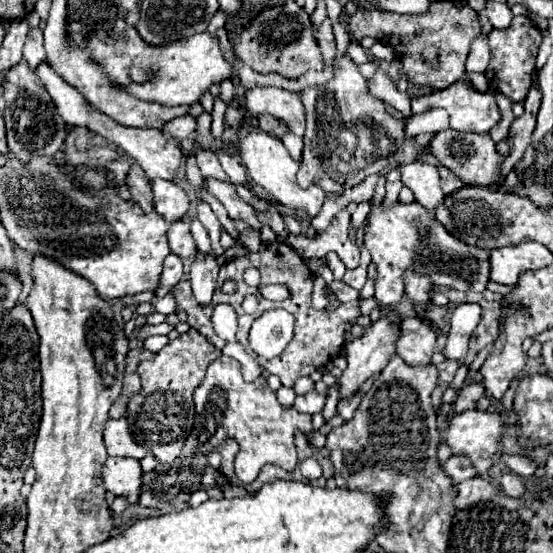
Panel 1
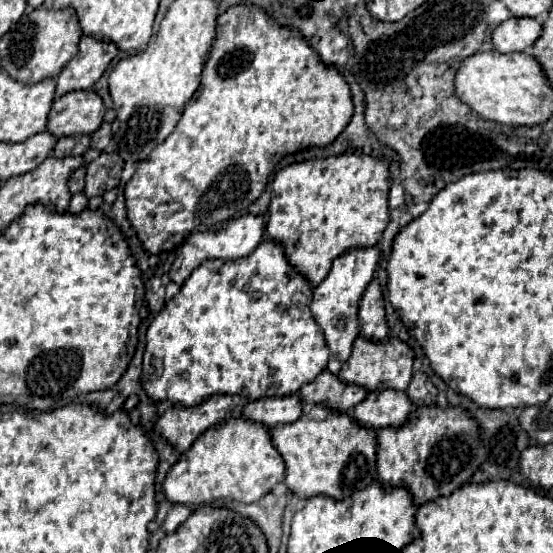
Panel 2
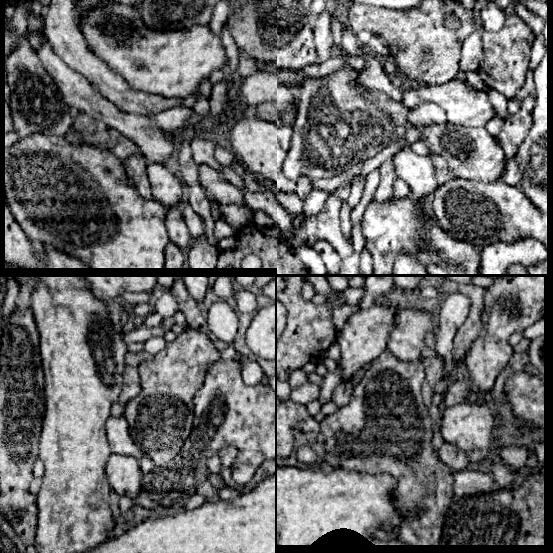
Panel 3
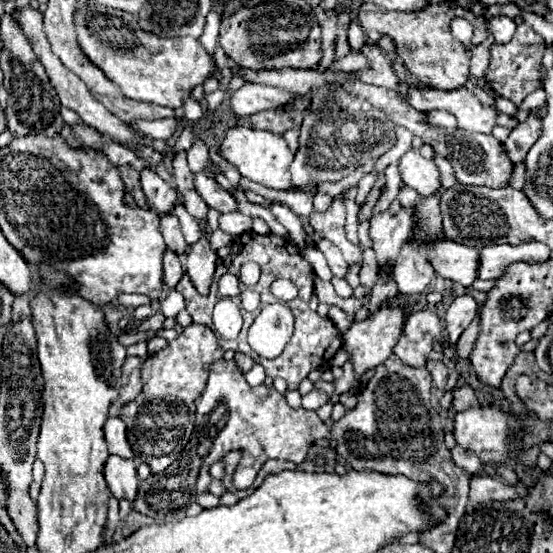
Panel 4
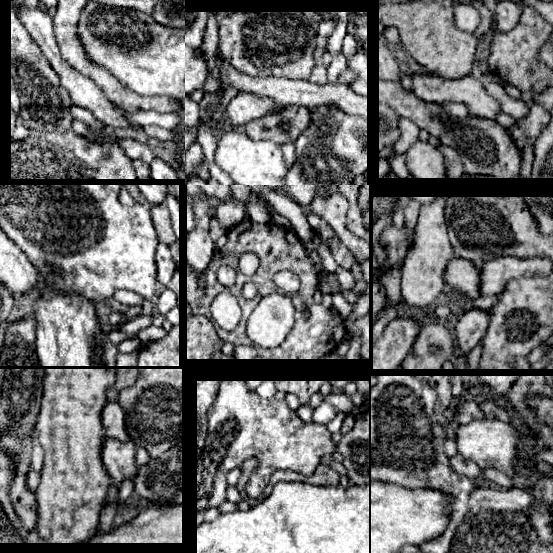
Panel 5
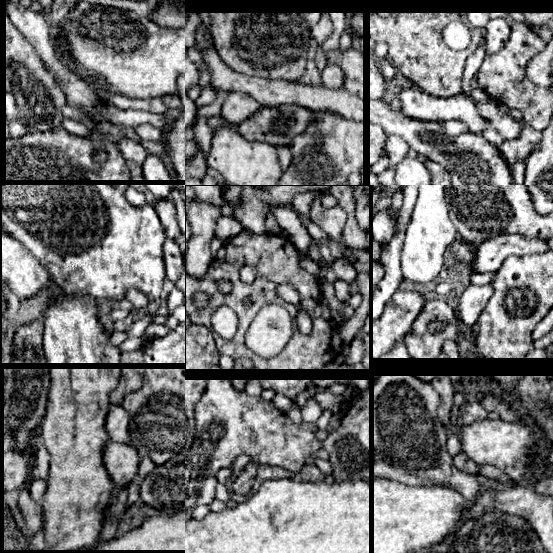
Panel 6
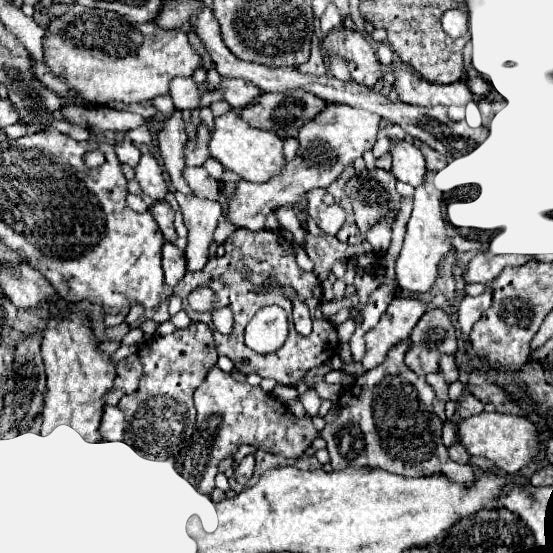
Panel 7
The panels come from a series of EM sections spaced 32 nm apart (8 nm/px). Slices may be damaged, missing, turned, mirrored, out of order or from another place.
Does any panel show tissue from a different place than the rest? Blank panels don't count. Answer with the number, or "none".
2

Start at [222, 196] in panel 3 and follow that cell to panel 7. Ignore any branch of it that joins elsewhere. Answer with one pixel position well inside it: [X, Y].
[204, 186]

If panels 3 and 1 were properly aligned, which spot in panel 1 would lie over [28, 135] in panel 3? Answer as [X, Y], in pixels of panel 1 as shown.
[21, 151]

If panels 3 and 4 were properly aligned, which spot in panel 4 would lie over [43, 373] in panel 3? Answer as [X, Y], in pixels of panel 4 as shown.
[42, 377]

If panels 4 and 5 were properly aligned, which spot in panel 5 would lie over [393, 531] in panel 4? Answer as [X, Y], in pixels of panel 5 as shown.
[387, 542]

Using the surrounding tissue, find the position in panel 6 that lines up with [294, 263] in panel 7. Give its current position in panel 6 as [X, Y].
[295, 264]

